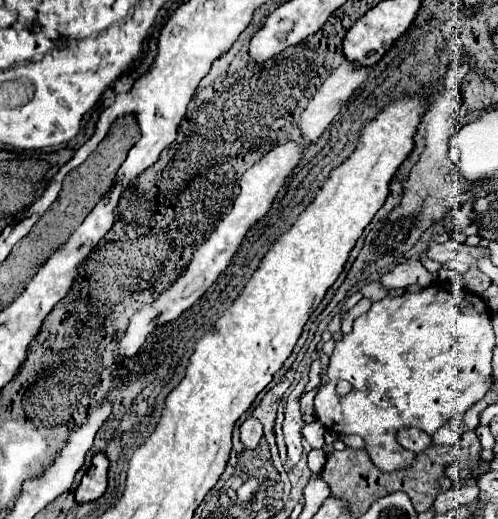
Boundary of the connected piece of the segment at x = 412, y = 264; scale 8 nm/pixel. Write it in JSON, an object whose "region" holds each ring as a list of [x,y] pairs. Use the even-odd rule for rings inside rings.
{"region":[[[407,259],[405,263],[397,265],[395,269],[391,269],[389,273],[381,275],[379,283],[385,289],[403,289],[407,285],[421,285],[421,287],[429,287],[435,283],[435,275],[431,275],[423,263],[419,259]]]}

